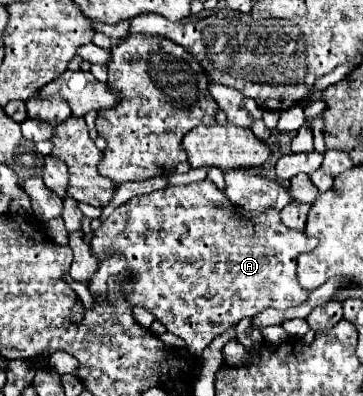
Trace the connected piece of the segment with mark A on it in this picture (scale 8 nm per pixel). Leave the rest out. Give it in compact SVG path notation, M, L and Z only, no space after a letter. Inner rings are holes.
M199 181L199 183L191 183L191 185L172 186L169 185L161 191L153 191L149 195L139 195L139 197L133 197L129 199L127 203L119 205L103 223L101 227L93 233L91 237L91 249L97 253L97 255L103 255L105 259L99 263L99 269L97 273L91 277L89 281L89 291L95 299L105 299L109 289L107 289L107 283L111 277L117 277L119 279L119 289L121 289L121 295L125 297L125 301L129 301L131 307L135 305L141 305L145 309L149 309L157 321L161 321L169 333L181 337L185 343L187 343L187 349L191 355L201 355L203 349L209 345L209 337L217 337L221 333L225 333L229 327L237 325L241 319L245 317L253 317L257 315L261 309L265 307L275 307L275 309L289 309L293 305L301 305L305 299L307 299L307 291L299 285L297 281L297 257L301 251L309 251L309 249L315 248L319 241L313 237L307 237L304 231L291 231L289 227L285 227L279 219L279 211L277 209L267 209L263 213L249 213L245 209L241 209L239 205L233 205L227 201L227 197L223 195L223 191L213 183L213 181ZM123 271L129 271L129 277L121 277Z

